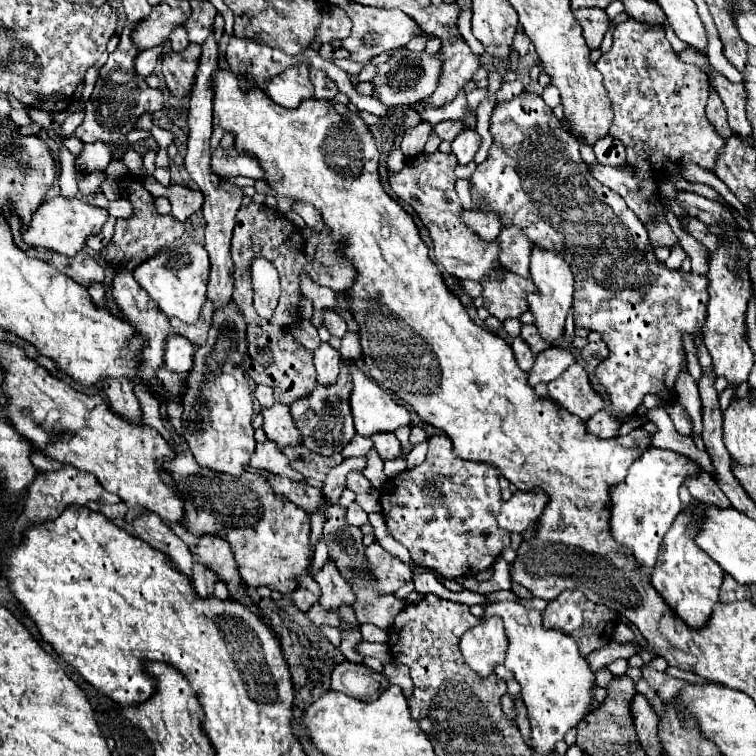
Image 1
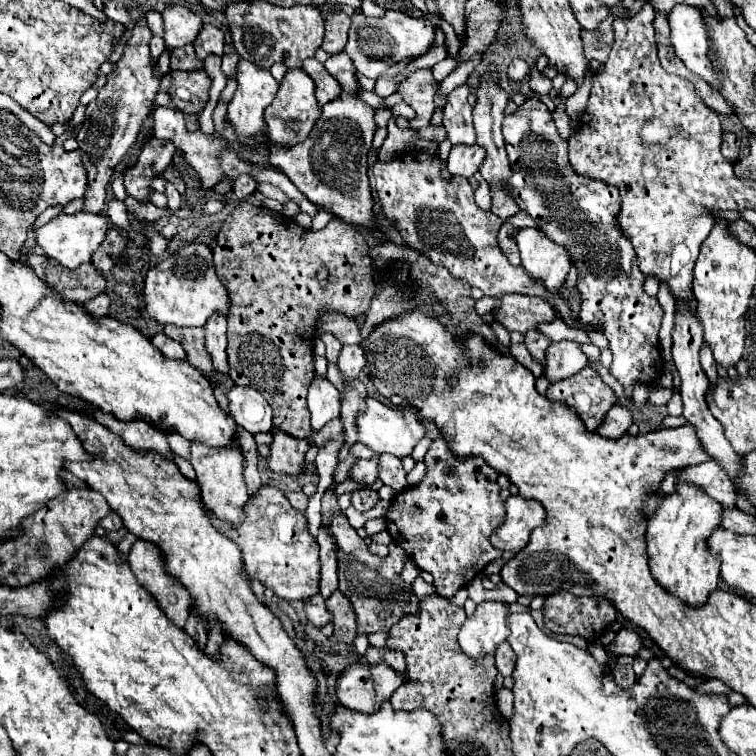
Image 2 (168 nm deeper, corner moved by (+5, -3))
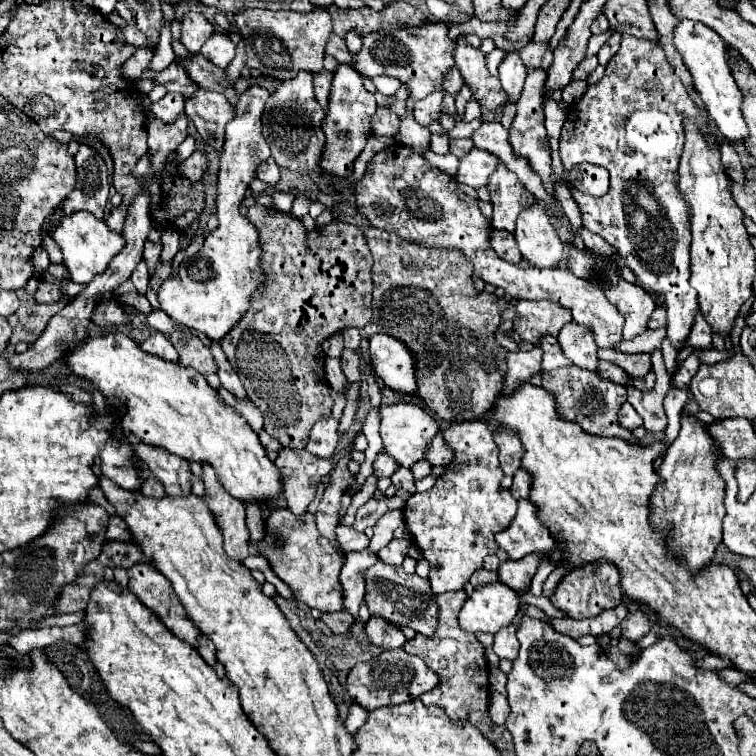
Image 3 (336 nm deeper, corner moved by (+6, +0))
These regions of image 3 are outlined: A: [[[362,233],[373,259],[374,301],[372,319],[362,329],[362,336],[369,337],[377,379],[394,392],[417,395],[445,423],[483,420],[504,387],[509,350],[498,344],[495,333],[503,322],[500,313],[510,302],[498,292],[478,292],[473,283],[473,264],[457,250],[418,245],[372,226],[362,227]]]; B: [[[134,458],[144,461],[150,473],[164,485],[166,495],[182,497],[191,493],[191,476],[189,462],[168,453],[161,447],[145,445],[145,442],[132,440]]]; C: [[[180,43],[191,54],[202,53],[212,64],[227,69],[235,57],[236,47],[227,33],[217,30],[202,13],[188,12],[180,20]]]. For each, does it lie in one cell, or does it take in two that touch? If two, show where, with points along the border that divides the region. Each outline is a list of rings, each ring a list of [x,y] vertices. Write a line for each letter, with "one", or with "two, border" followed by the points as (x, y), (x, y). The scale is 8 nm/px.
A: two, border (369, 337), (376, 333), (387, 333), (398, 337), (411, 351), (415, 357), (417, 394)
B: one
C: two, border (216, 29), (201, 45), (201, 52)

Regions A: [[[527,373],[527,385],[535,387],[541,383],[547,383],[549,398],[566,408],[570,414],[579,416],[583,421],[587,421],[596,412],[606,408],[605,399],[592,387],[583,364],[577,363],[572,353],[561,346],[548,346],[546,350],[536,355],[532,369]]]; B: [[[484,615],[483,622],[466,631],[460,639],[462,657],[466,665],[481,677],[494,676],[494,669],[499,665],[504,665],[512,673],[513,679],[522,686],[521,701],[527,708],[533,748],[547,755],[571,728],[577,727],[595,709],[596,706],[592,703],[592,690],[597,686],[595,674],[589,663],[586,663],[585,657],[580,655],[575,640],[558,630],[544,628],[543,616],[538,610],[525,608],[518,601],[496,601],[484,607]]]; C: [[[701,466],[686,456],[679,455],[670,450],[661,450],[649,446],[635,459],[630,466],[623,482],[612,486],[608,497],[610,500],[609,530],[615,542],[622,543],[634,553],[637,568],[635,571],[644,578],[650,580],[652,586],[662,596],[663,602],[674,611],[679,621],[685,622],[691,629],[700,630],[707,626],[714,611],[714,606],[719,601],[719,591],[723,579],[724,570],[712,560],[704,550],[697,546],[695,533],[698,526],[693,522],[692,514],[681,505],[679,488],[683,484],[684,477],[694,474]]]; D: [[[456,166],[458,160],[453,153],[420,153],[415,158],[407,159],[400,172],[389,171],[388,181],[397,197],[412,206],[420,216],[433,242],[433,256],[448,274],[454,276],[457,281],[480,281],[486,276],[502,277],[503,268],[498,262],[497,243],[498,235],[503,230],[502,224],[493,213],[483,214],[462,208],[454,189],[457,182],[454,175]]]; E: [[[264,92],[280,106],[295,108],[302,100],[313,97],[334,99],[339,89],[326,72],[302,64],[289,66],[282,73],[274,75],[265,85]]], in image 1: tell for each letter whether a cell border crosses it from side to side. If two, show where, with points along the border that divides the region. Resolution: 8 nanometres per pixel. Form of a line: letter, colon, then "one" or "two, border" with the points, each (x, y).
A: two, border (576, 363), (572, 363), (557, 377), (546, 382)
B: two, border (485, 617), (498, 616), (502, 621), (507, 642), (504, 664)
C: two, border (683, 508), (677, 514), (661, 540), (657, 549), (657, 557), (651, 579)
D: two, border (462, 208), (458, 213), (458, 220), (463, 225), (484, 241), (496, 241)
E: two, border (310, 68), (308, 76), (315, 96)

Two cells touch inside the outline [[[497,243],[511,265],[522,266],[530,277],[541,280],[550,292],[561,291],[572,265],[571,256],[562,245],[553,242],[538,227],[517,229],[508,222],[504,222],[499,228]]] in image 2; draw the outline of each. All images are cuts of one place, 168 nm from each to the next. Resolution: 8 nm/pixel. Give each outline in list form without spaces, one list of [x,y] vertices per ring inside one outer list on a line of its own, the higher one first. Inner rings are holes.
[[[504,222],[497,235],[499,249],[507,257],[509,263],[514,266],[520,266],[521,263],[520,253],[518,253],[517,243],[514,239],[517,231],[518,229],[513,227],[511,223]]]
[[[538,227],[518,229],[514,239],[520,253],[520,266],[530,277],[541,280],[550,292],[560,292],[572,265],[569,252]]]

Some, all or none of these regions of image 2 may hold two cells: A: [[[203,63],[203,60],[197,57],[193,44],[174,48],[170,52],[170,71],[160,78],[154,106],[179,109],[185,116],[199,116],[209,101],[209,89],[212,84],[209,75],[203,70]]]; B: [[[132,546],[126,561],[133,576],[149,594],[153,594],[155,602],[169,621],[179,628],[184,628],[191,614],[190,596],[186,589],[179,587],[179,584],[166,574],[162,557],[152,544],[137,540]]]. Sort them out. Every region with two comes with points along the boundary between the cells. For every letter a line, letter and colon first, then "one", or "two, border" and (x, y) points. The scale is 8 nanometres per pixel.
A: two, border (170, 70), (186, 69), (202, 70)
B: one

